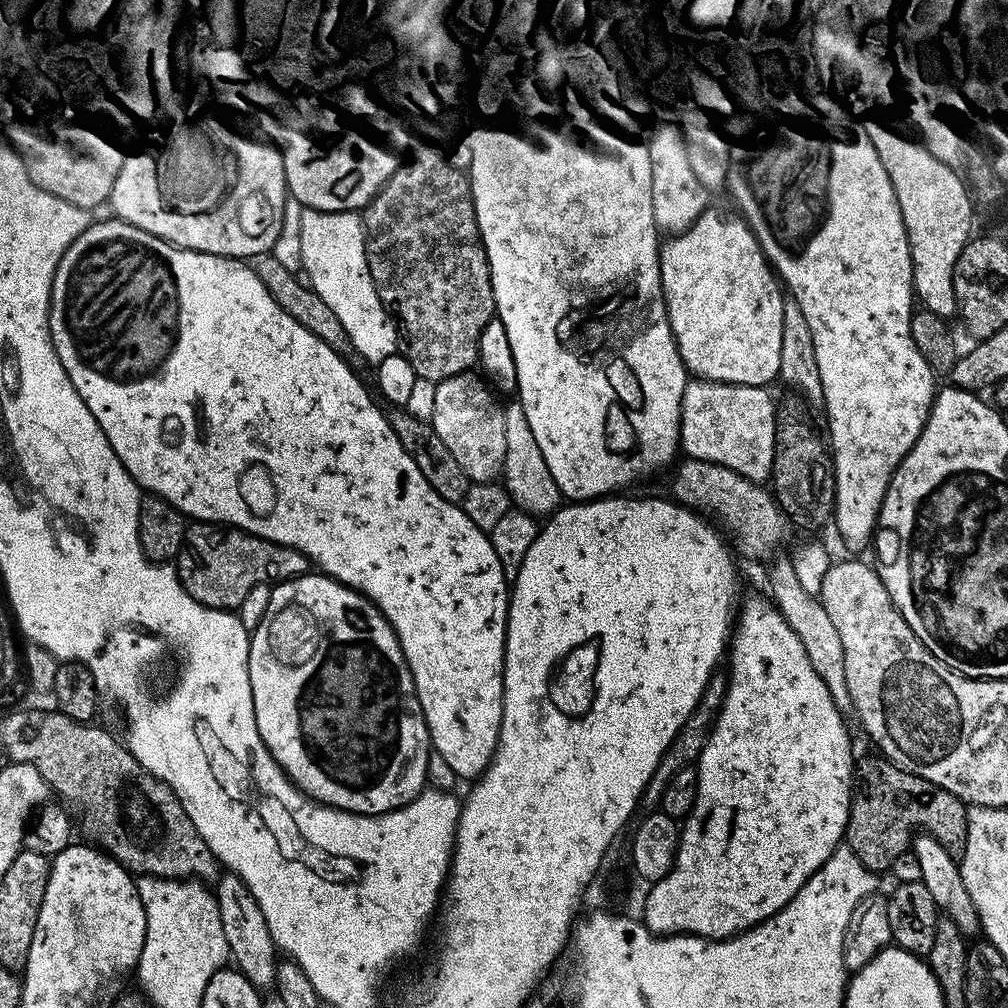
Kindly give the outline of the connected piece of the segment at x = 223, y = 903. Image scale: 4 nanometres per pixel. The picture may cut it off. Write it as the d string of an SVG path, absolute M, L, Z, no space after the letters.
M223 873L216 882L214 895L219 902L219 912L222 914L222 926L226 930L228 951L235 967L243 973L252 986L258 990L271 989L278 980L278 965L276 956L278 949L273 942L269 926L266 925L265 915L256 899L249 892L236 873Z

